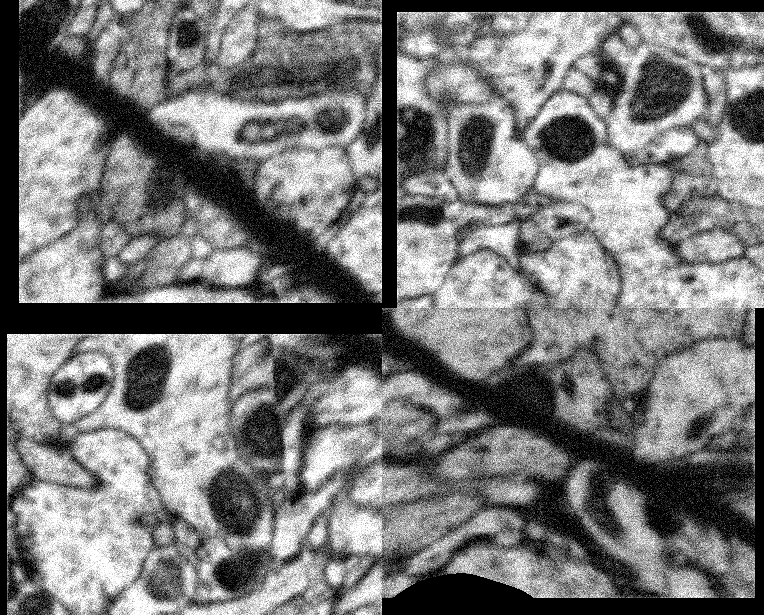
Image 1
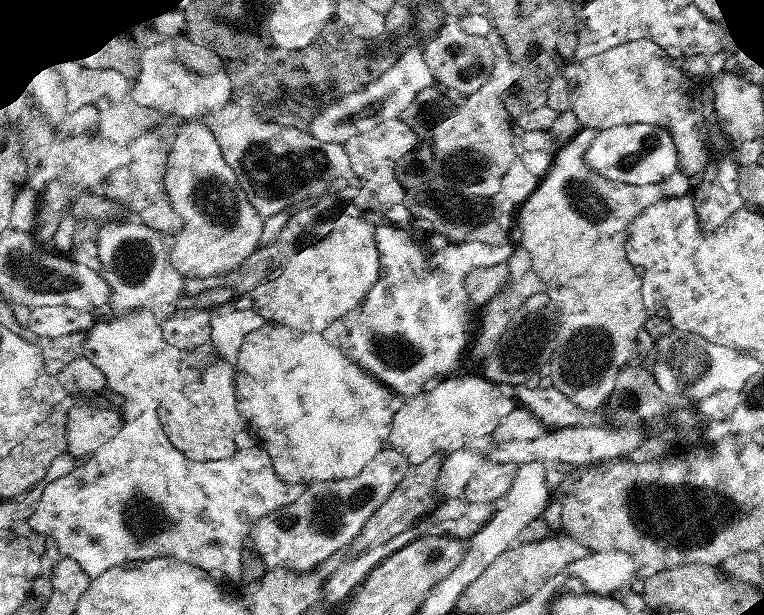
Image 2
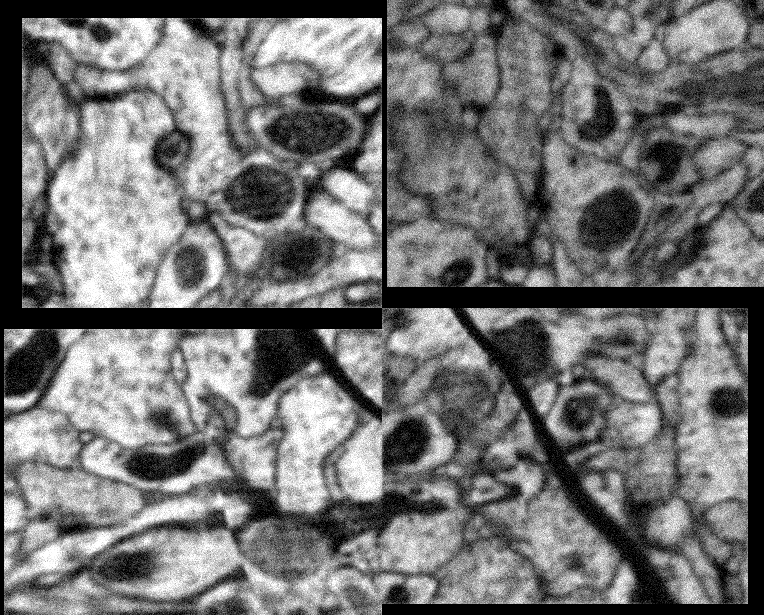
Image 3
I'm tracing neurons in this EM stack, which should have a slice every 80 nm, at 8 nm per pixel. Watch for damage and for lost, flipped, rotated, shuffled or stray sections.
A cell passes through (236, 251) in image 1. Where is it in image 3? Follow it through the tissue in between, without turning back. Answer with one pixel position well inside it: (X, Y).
(568, 278)

